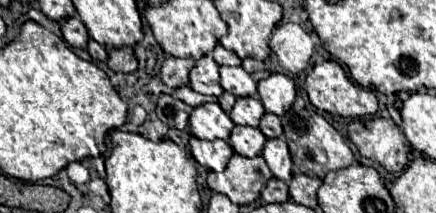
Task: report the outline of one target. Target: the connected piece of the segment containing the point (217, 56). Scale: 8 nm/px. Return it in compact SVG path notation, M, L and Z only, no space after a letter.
M216 45L216 47L214 47L212 57L214 57L214 61L216 61L218 65L242 65L242 59L240 59L236 53L224 49L222 45Z

